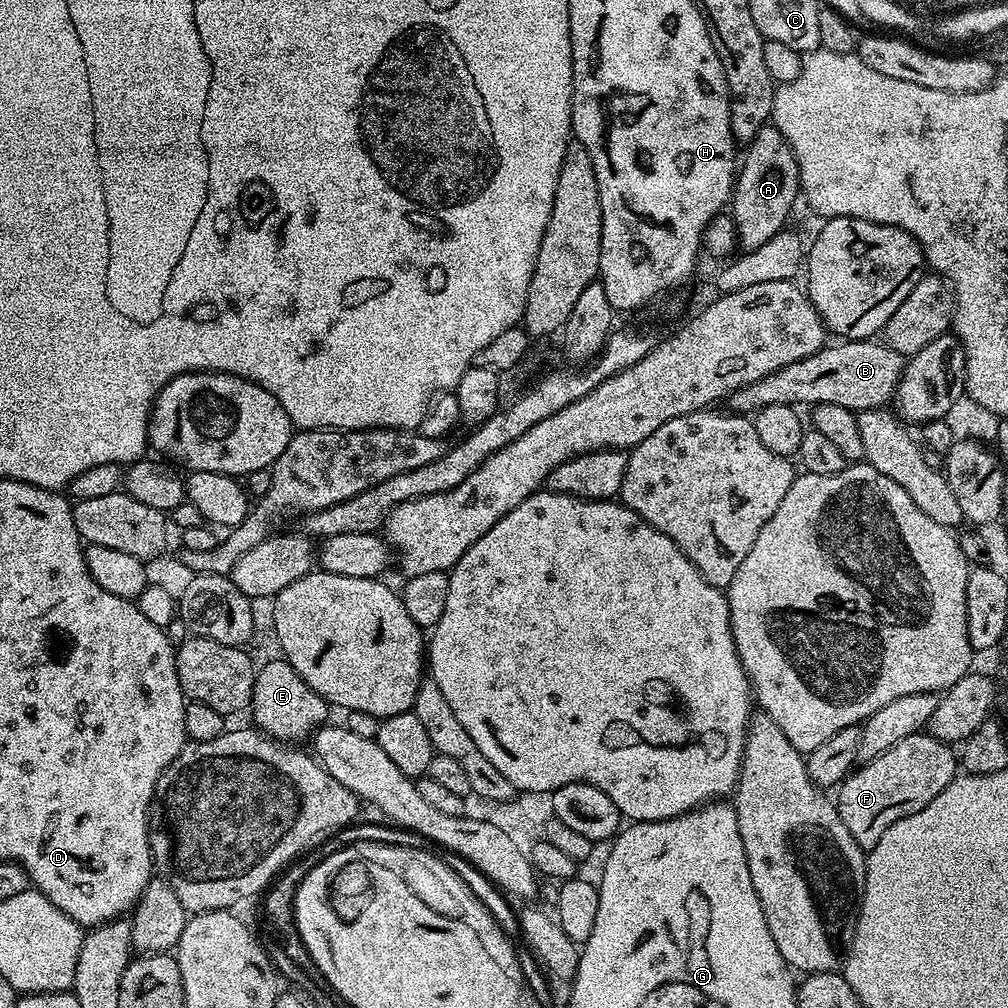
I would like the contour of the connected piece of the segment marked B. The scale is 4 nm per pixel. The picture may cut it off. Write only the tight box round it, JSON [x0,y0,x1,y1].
[727,338,905,414]

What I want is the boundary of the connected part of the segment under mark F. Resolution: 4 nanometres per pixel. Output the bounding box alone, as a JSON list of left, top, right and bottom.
[834,731,958,850]

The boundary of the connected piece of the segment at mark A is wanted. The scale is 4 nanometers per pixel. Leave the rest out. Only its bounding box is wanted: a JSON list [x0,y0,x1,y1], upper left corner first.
[730,126,800,252]

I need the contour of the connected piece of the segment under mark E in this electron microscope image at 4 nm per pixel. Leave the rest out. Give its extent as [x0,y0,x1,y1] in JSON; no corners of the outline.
[250,660,329,742]

